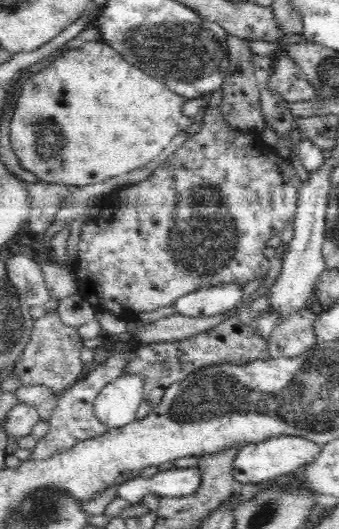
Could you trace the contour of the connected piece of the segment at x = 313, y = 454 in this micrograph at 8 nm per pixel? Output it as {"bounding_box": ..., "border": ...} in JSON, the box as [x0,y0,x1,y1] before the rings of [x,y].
{"bounding_box":[232,436,323,484],"border":[[[278,436],[276,439],[268,440],[267,443],[249,444],[240,449],[238,455],[234,457],[232,474],[241,484],[274,481],[276,477],[291,475],[311,464],[321,452],[323,452],[322,446],[304,437]]]}

